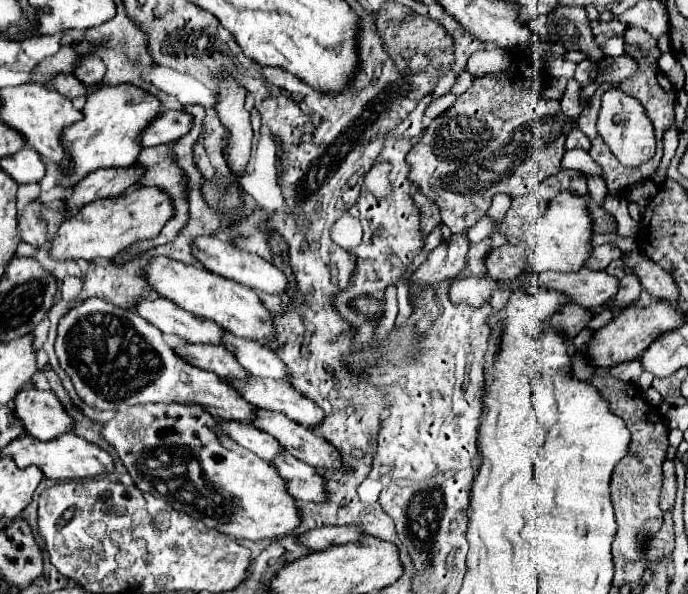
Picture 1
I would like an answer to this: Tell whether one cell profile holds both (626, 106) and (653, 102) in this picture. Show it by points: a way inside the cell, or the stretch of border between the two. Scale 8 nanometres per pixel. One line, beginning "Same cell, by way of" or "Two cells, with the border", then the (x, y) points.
Two cells, with the border (613, 88), (619, 88), (621, 92), (635, 97), (635, 100), (638, 100), (639, 104), (643, 105), (655, 129), (655, 142)

